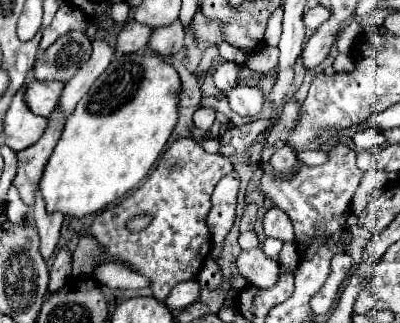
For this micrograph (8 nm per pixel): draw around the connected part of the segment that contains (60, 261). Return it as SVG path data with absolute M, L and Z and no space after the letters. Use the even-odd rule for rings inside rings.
M59 249L55 259L53 259L53 265L51 265L51 271L49 271L49 289L47 289L47 297L57 293L65 281L71 277L71 253L67 249Z

